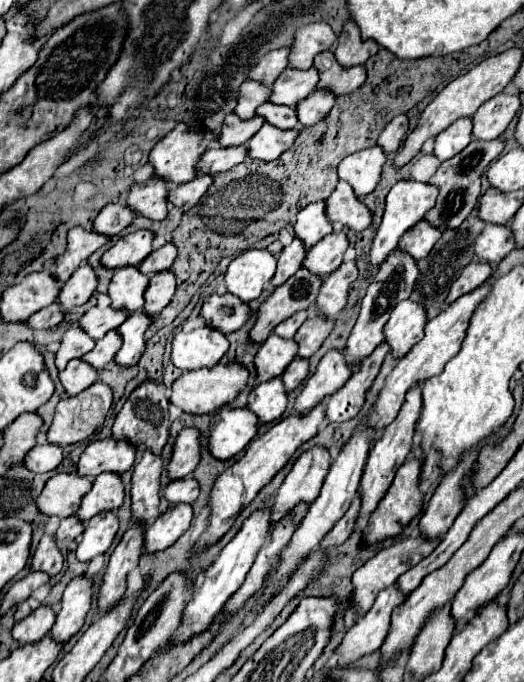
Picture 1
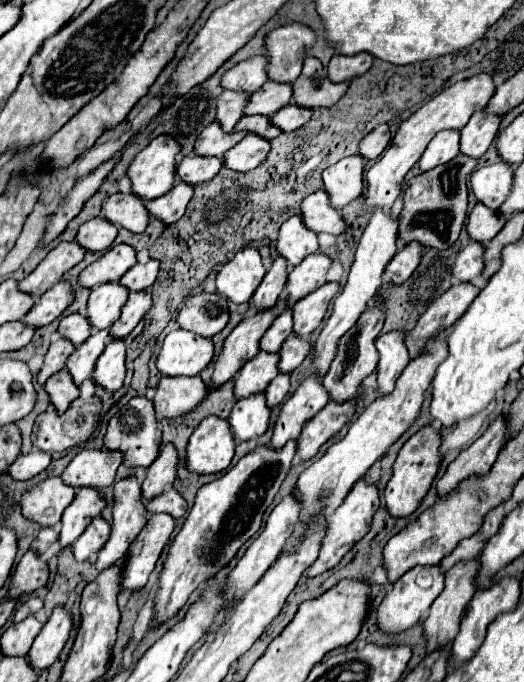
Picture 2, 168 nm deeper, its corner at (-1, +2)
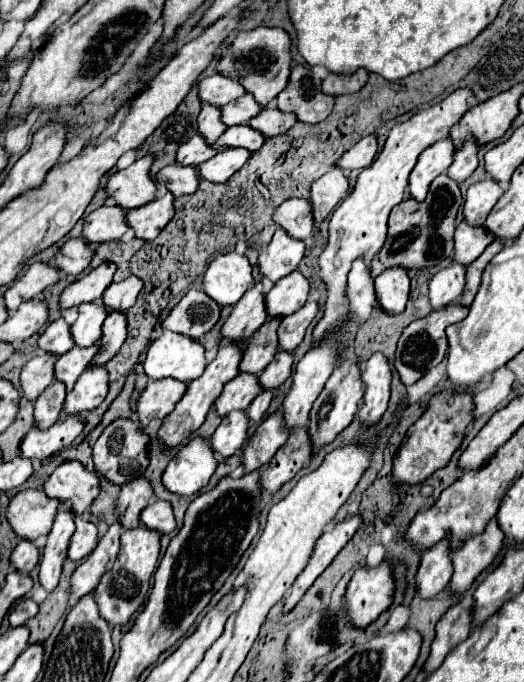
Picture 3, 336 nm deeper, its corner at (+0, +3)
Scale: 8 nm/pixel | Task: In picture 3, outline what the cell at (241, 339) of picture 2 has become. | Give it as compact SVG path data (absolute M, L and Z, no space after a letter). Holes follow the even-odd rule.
M224 345L222 349L218 349L214 361L206 367L206 371L204 371L196 381L192 381L192 383L188 385L188 389L186 389L184 397L178 401L176 409L162 421L162 427L158 429L158 441L160 441L160 445L162 445L164 449L172 449L172 447L180 445L184 439L188 439L188 437L204 423L204 419L206 419L206 415L208 415L212 403L218 399L222 387L224 387L230 379L234 379L234 377L238 375L240 355L242 355L242 347L240 347L240 351L236 351L236 347Z

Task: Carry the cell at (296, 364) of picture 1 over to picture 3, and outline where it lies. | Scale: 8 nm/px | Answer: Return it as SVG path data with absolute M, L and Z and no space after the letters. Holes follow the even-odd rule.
M262 391L262 393L250 403L250 407L248 407L248 411L246 411L248 419L250 419L252 423L260 423L260 419L262 419L262 415L266 413L270 401L272 401L272 391Z

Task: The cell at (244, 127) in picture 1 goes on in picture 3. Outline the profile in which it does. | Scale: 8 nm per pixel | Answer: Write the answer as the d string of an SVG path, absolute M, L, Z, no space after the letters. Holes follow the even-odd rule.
M194 135L192 139L188 139L184 145L178 147L176 151L176 163L180 165L200 165L204 161L208 161L210 157L214 157L220 149L212 149L210 145L204 143L204 139L200 139L200 135Z

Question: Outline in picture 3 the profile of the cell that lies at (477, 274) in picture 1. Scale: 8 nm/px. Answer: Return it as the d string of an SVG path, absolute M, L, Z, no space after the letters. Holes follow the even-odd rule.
M452 305L452 307L444 307L444 311L432 311L428 317L424 319L418 319L418 321L412 321L400 341L398 341L398 349L396 349L396 361L394 361L394 367L400 375L400 381L410 387L414 385L422 375L426 375L434 365L438 365L444 355L446 355L446 349L448 349L448 341L446 341L446 327L452 325L452 323L458 323L466 317L468 309L466 307L460 307L460 305Z

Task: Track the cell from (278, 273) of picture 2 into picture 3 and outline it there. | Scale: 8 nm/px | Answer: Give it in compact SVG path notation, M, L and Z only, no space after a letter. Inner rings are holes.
M262 283L254 285L232 309L230 317L220 329L220 335L234 341L248 341L268 319L264 311L264 297L262 297Z

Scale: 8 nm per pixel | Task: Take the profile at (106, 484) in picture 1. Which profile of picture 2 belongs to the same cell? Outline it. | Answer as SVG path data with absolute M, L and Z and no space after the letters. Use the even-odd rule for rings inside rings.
M81 488L77 492L75 500L63 512L63 520L61 520L63 526L61 526L59 544L61 546L71 546L81 536L81 532L85 532L91 518L101 514L105 504L107 502L105 502L105 496L103 496L101 490Z

